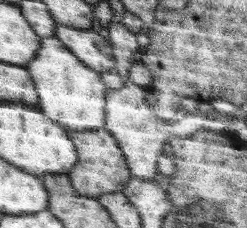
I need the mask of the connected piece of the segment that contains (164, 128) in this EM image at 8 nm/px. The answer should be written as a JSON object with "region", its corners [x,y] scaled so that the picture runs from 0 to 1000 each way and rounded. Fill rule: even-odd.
{"region":[[[514,351],[490,390],[425,404],[433,504],[417,561],[433,566],[474,614],[490,614],[490,649],[506,649],[506,684],[522,684],[522,737],[538,737],[534,772],[579,789],[619,789],[636,763],[636,693],[660,675],[660,640],[709,605],[749,605],[814,566],[838,509],[733,509],[700,535],[668,535],[619,500],[619,474],[587,447],[595,404]]]}

